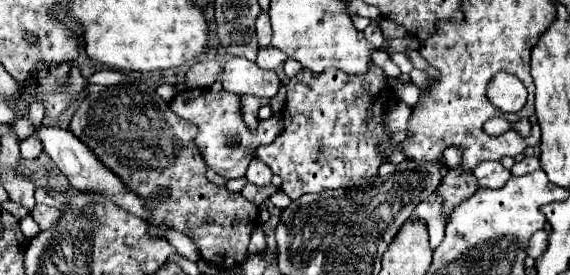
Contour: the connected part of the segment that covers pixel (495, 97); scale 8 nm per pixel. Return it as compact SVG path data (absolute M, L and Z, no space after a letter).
M505 72L497 73L488 83L486 95L503 112L519 112L527 100L527 90L523 82Z

